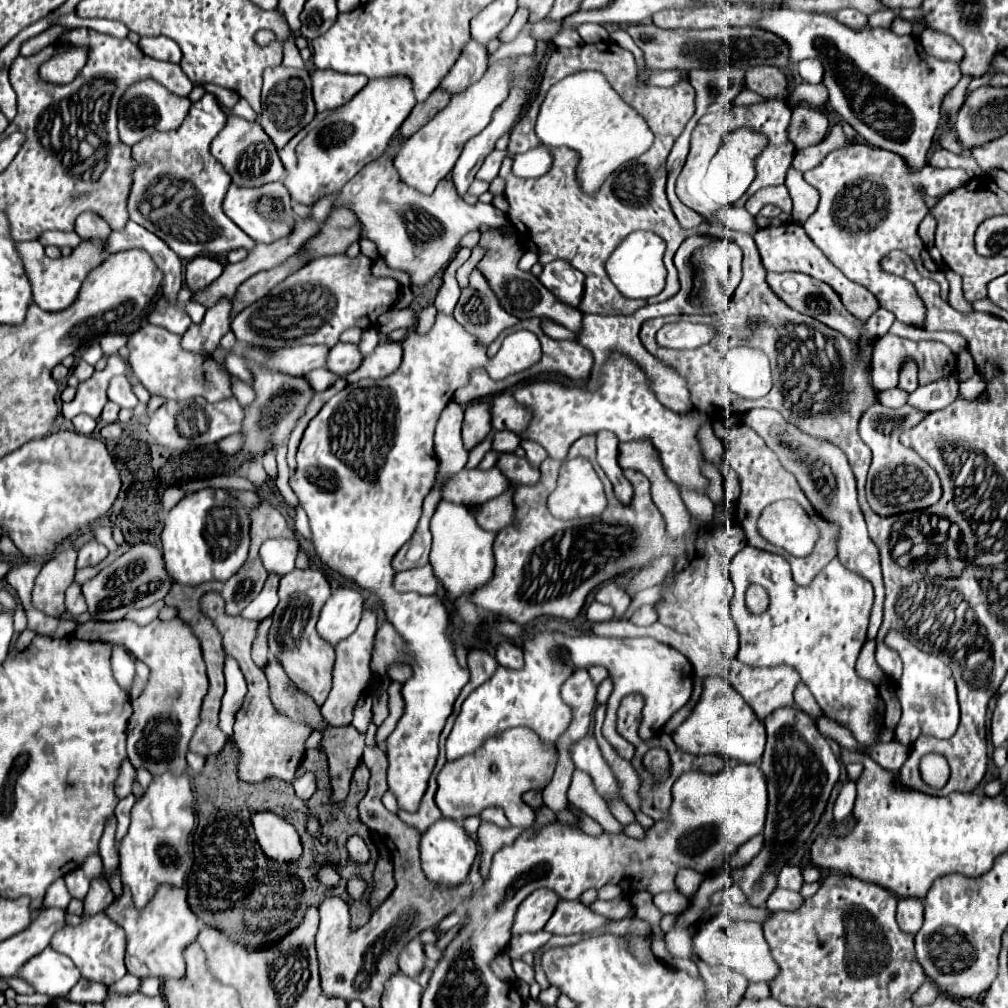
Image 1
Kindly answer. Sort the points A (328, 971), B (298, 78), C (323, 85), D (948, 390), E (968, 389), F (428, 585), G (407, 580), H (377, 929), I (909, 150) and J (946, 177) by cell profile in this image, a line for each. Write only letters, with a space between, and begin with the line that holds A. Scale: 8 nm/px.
A H
B
C
D
E
F G
I
J

